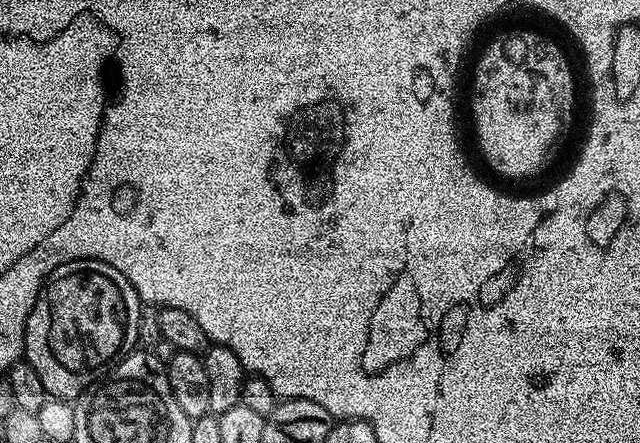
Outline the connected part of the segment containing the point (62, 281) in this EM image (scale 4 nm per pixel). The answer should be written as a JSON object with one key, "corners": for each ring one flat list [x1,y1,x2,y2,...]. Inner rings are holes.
{"corners":[[72,258,66,264,57,264,53,267,51,277,45,283,44,289,38,293,34,302,34,310,28,312,28,321,25,322,22,329,23,359,30,366,34,366,38,379,42,382,42,386,47,390,51,399,75,401,97,382,103,381,111,373,112,369,137,347,136,339,140,336,140,308,142,309,140,295,134,290,134,286,130,286,130,282,126,282,124,273,114,270,114,266,110,266,106,262,98,262,95,258]]}

